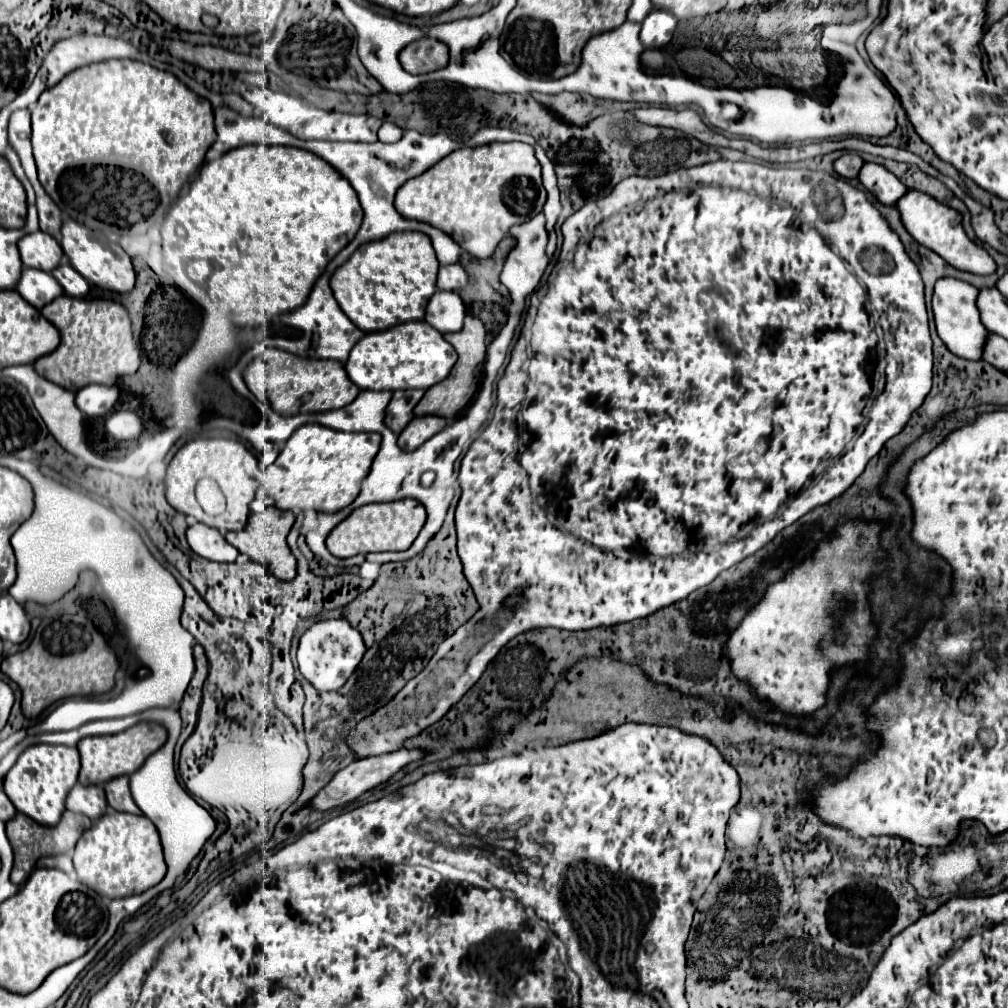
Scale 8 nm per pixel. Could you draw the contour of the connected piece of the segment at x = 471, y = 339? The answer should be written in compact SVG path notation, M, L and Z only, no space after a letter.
M466 316L464 320L464 328L460 332L452 332L444 336L454 350L458 352L458 362L452 368L452 374L448 374L448 378L444 382L440 382L440 386L432 386L432 390L426 390L424 398L418 402L418 406L414 408L416 416L426 416L426 414L436 414L436 416L448 416L450 412L460 412L464 410L470 400L474 398L478 384L480 384L480 376L482 376L482 366L484 366L484 358L486 358L486 330L480 318L476 316Z

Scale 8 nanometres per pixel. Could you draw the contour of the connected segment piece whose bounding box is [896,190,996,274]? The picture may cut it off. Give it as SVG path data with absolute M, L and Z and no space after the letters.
M906 190L906 194L896 202L896 208L900 210L902 222L904 222L906 230L910 232L910 236L916 242L920 242L922 246L934 250L950 266L964 270L964 272L972 272L972 274L992 274L996 270L992 256L982 246L978 246L976 242L972 242L966 236L966 232L962 228L962 216L954 208L950 208L950 206L938 202L936 198L932 198L924 192L918 192L918 190Z

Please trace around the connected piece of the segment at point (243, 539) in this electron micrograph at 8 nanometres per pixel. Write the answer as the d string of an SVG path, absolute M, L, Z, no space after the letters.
M268 506L266 512L262 514L252 514L248 518L248 524L244 530L240 532L228 532L226 540L238 548L242 554L246 554L248 558L264 564L278 580L292 580L296 576L296 558L290 552L288 544L286 544L286 536L290 532L294 524L294 514L288 510L280 510L276 506Z

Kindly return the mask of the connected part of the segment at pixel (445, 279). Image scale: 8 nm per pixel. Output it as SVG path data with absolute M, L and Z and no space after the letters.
M456 262L456 264L448 264L448 266L440 266L438 270L438 290L460 290L468 284L468 276L464 272L464 268Z

